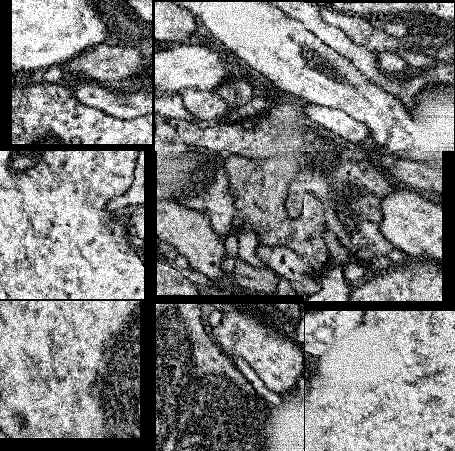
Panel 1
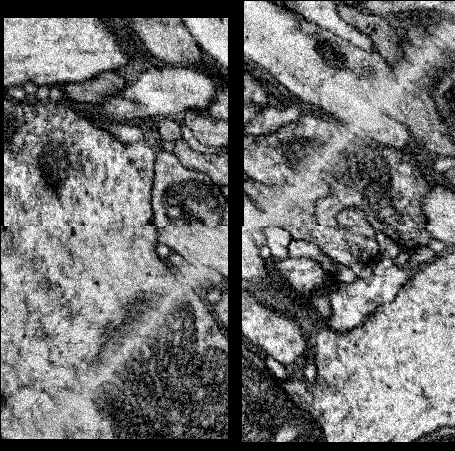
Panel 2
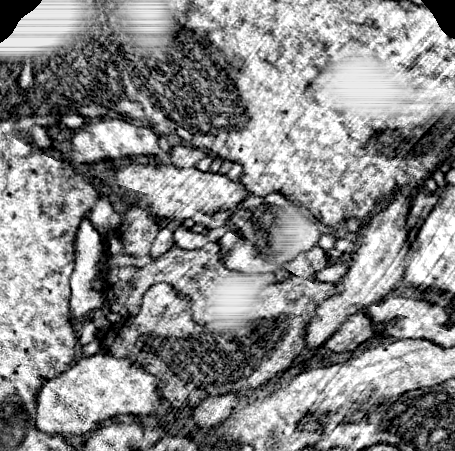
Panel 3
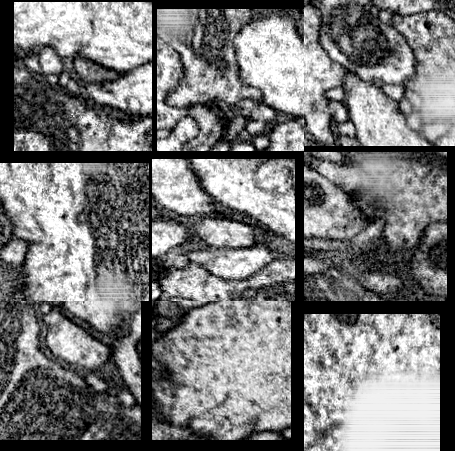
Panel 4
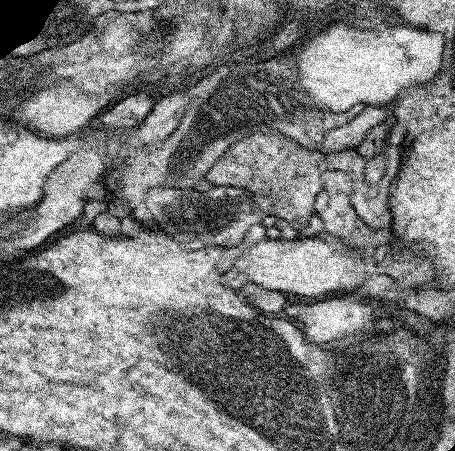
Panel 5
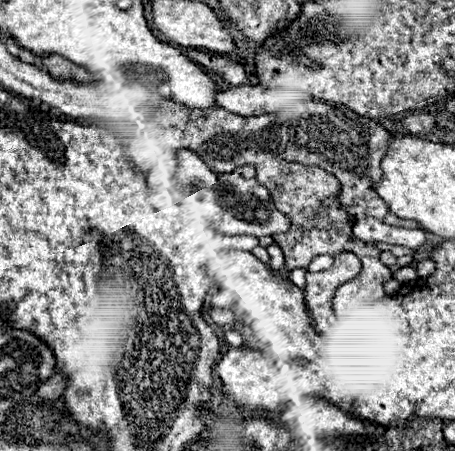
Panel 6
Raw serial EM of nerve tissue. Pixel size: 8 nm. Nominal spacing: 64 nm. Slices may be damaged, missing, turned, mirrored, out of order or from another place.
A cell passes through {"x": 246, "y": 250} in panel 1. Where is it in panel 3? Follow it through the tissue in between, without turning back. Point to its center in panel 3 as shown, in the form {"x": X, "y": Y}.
{"x": 186, "y": 238}

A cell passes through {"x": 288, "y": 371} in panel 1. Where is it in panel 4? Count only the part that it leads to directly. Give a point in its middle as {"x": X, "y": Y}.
{"x": 72, "y": 345}

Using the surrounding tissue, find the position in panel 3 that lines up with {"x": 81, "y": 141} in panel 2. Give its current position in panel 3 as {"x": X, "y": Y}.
{"x": 380, "y": 173}

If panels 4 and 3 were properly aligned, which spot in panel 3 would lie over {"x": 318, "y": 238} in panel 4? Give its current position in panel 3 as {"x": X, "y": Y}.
{"x": 278, "y": 400}

